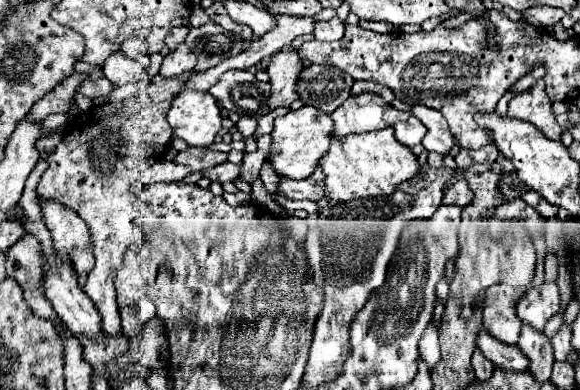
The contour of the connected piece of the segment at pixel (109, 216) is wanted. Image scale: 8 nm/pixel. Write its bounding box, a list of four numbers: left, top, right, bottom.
[36,72,192,336]

